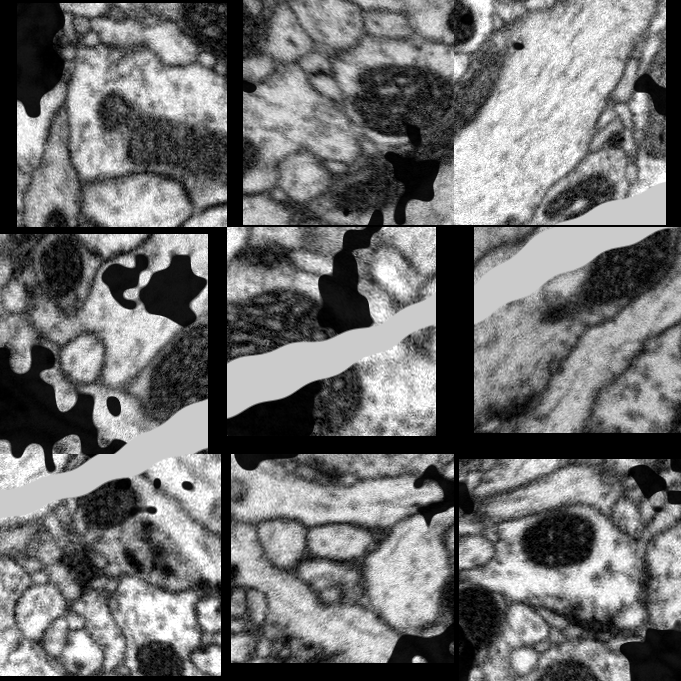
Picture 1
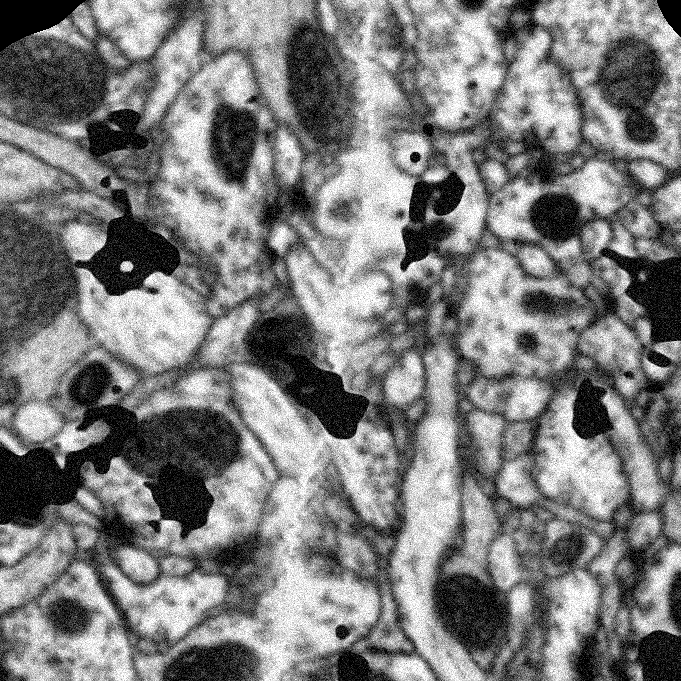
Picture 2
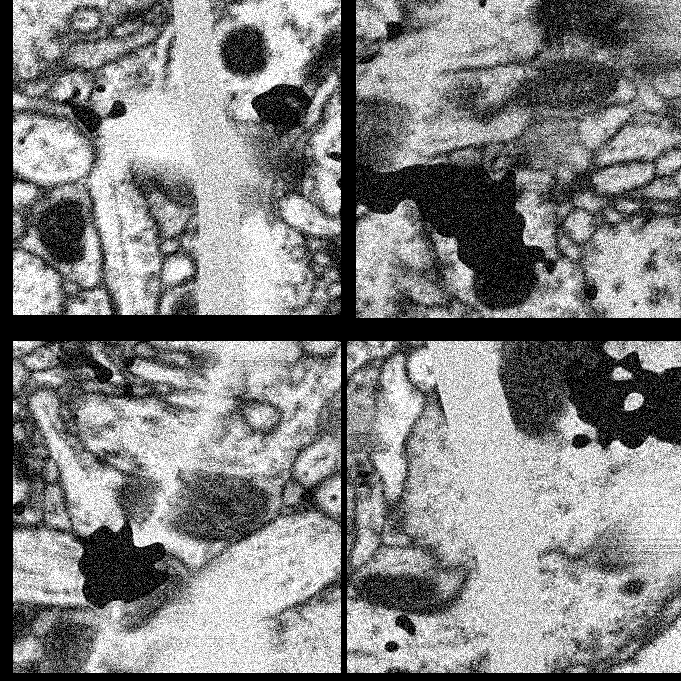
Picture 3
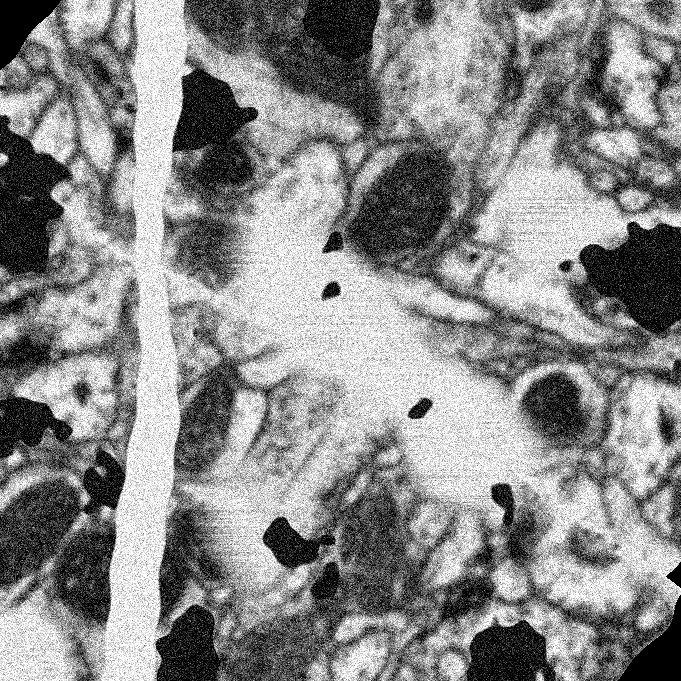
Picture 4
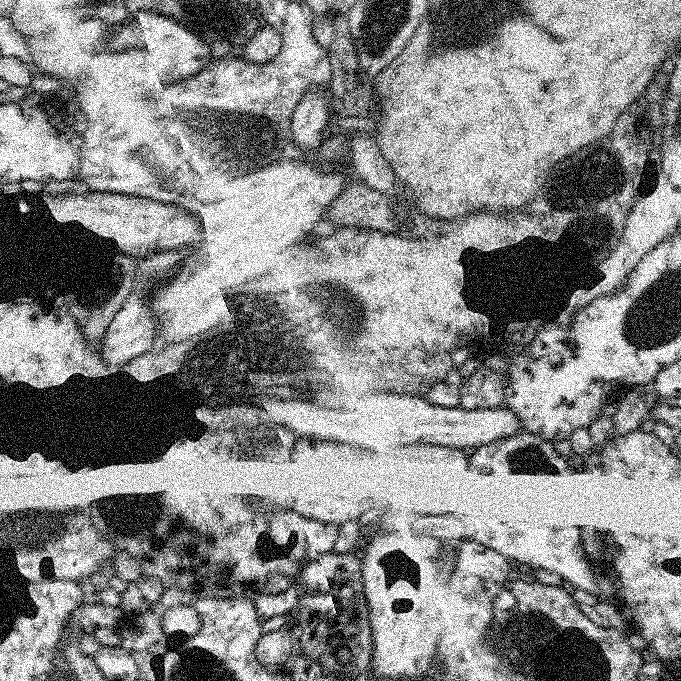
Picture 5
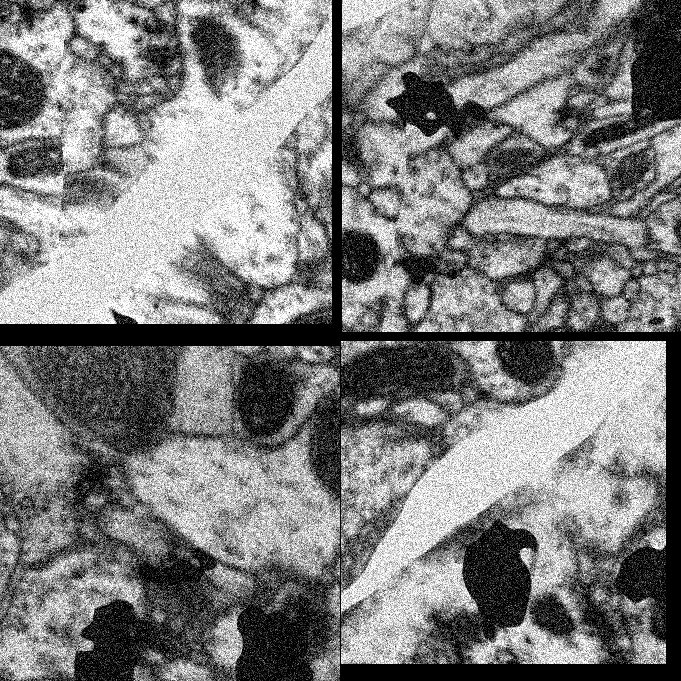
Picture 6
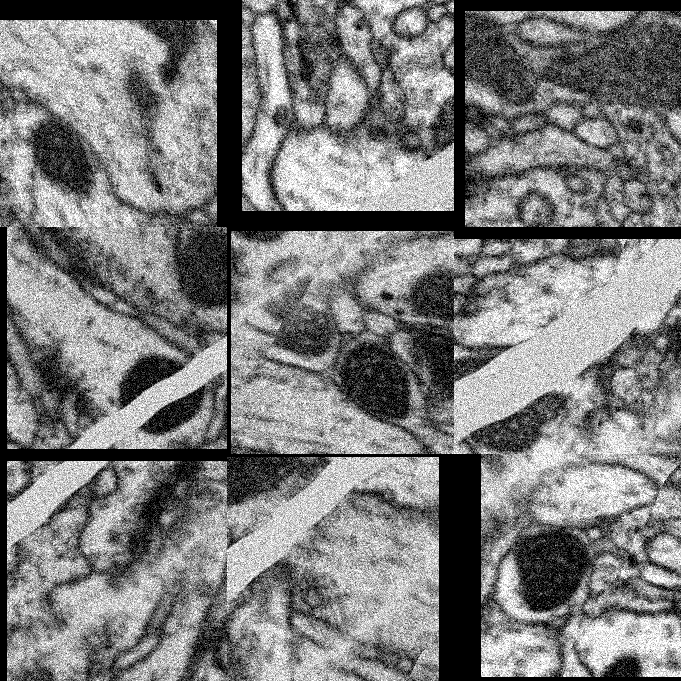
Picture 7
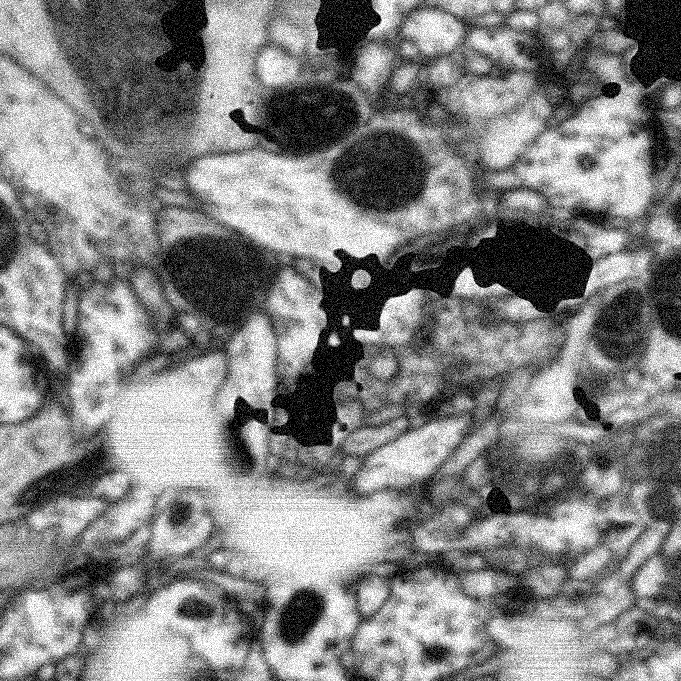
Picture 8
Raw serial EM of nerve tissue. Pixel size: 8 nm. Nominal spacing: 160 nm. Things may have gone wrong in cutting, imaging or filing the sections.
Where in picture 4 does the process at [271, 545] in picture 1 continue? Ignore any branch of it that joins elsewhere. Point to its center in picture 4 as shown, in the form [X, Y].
[429, 523]

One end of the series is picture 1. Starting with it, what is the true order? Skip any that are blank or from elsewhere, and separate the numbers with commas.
1, 5, 3, 7, 4, 8, 6, 2

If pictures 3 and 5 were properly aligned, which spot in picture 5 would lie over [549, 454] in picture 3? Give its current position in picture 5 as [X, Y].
[488, 64]

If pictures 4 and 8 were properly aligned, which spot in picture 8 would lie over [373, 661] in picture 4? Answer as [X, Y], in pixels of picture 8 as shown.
[547, 556]

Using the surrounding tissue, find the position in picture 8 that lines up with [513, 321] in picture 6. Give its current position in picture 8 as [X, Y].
[471, 642]

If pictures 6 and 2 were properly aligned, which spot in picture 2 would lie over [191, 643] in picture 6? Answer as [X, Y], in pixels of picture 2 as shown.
[264, 250]

